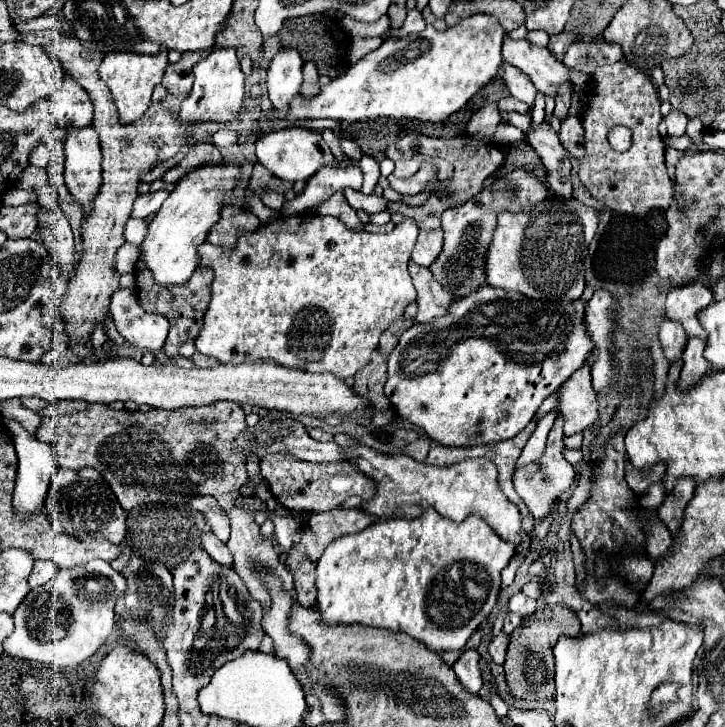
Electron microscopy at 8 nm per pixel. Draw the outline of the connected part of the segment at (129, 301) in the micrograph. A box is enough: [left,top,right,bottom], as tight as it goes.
[110,289,168,351]

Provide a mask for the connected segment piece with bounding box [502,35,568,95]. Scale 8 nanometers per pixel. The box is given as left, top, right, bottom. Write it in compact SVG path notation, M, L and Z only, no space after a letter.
M506 35L502 45L502 57L510 65L518 67L544 95L556 95L558 87L568 81L568 67L550 55L548 49L530 43L528 39L516 41Z

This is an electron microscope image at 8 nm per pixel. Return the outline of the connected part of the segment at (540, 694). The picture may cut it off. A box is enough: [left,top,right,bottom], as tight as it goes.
[504,603,580,699]

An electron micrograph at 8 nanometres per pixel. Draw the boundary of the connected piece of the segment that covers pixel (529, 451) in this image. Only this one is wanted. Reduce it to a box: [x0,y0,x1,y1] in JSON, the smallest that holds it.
[518,409,558,467]

